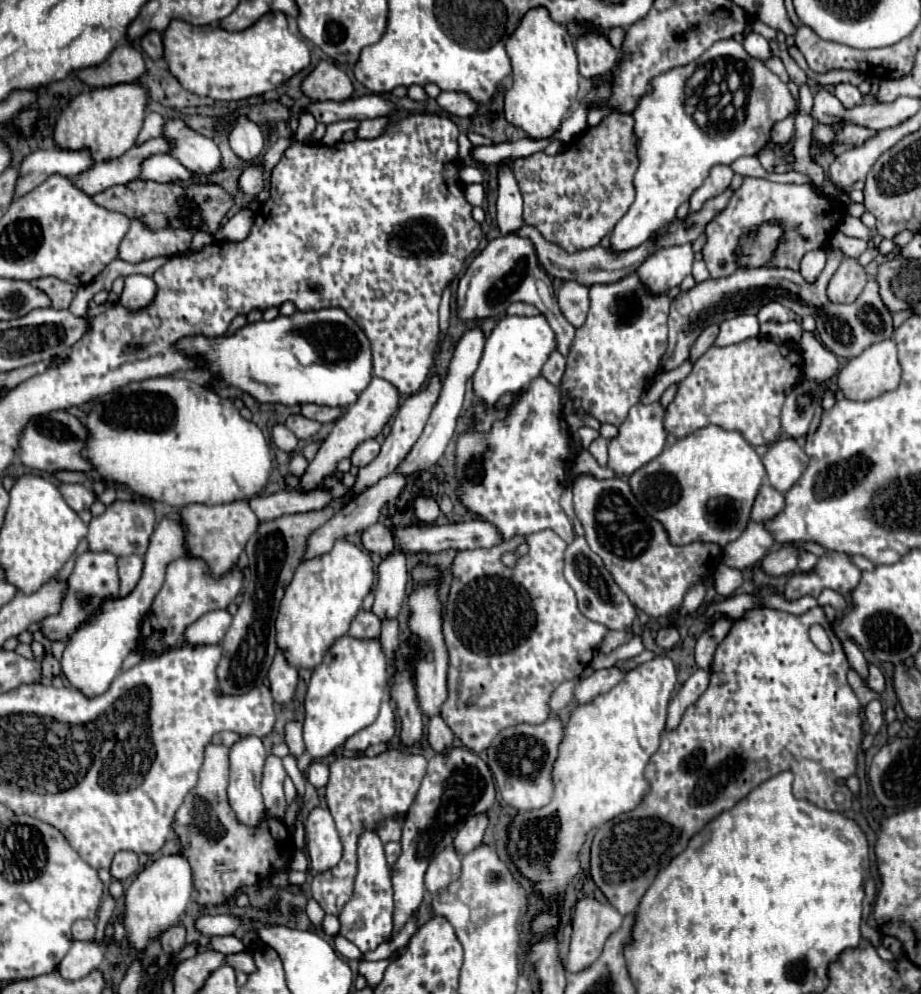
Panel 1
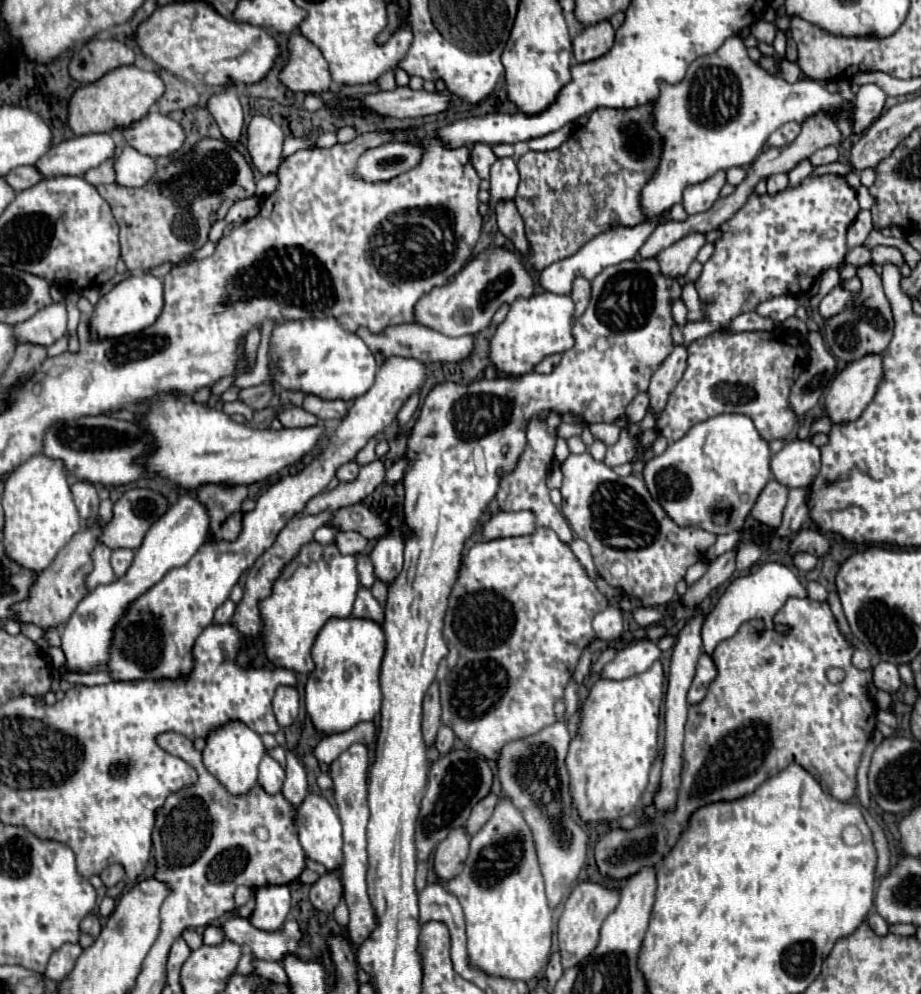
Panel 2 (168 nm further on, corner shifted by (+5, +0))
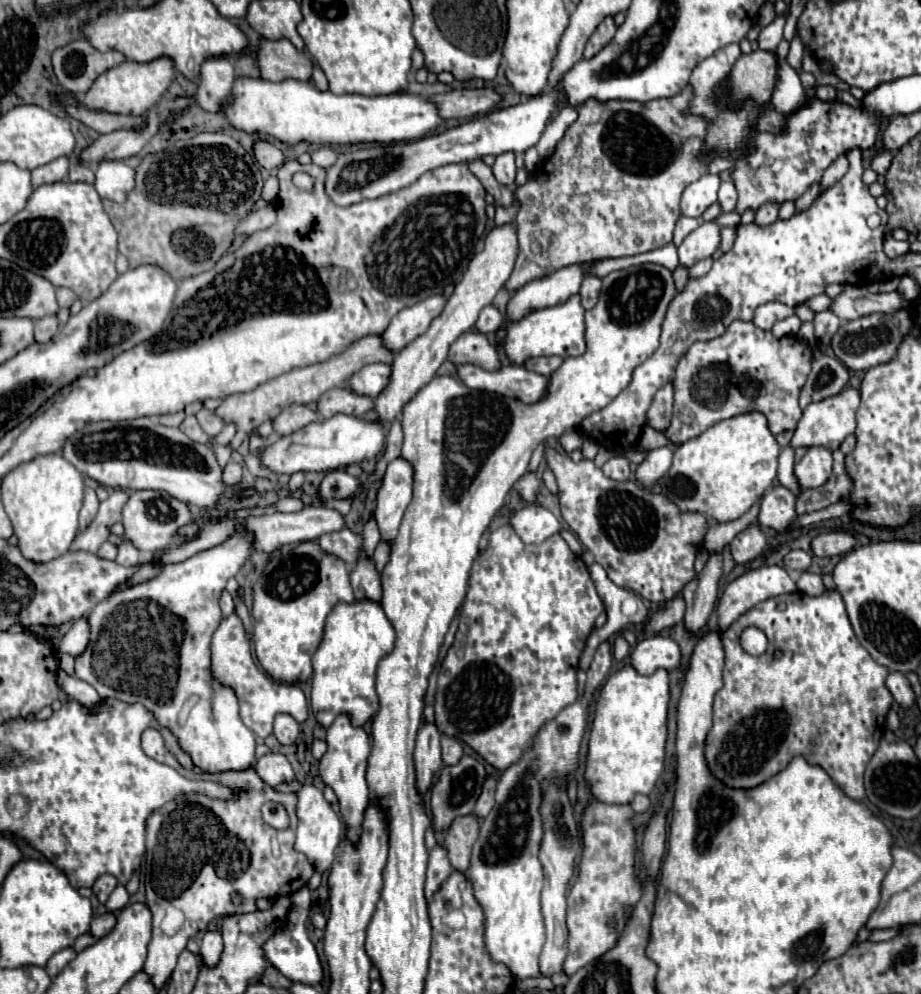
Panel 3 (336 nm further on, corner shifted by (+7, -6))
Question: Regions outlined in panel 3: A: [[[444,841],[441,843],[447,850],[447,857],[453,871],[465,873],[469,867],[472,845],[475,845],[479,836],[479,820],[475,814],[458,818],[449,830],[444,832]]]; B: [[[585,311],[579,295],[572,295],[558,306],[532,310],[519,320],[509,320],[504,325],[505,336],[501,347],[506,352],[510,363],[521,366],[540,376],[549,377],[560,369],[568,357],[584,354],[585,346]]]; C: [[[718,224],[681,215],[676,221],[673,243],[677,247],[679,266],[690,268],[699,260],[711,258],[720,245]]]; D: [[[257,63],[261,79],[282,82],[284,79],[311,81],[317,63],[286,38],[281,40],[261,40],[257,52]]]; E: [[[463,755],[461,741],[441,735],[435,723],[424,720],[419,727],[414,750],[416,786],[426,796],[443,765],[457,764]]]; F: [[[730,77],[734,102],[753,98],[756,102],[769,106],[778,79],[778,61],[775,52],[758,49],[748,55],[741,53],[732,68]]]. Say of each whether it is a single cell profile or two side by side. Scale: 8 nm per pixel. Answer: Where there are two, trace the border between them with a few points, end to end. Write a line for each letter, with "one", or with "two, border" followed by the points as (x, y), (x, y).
A: one
B: two, border (564, 359), (559, 355), (537, 356), (529, 358), (523, 365)
C: two, border (703, 221), (689, 234), (676, 246)
D: one
E: two, border (441, 735), (440, 756), (443, 764)
F: one

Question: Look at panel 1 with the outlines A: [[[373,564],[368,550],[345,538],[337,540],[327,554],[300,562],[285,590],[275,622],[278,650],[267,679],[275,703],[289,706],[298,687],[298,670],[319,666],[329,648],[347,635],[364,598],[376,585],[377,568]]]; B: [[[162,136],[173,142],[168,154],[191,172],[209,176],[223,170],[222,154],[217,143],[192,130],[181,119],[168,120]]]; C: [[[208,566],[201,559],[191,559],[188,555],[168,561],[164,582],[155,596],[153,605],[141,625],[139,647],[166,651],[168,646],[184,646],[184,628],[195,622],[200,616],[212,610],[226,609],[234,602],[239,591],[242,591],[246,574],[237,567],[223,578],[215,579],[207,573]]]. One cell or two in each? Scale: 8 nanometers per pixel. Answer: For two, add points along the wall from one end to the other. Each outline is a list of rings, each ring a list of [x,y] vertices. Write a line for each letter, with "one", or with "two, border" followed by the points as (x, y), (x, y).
A: two, border (278, 648), (280, 647), (284, 651), (286, 659), (298, 669)
B: one
C: one

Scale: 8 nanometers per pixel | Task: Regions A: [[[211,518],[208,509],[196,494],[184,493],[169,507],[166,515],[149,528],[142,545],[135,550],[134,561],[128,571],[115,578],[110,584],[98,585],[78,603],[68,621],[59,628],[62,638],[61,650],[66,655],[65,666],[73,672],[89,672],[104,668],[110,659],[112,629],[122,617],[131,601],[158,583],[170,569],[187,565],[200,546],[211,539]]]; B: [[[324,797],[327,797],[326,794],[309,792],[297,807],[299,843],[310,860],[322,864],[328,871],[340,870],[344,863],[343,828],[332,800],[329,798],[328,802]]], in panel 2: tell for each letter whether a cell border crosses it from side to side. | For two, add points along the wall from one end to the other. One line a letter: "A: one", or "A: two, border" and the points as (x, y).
A: one
B: one

